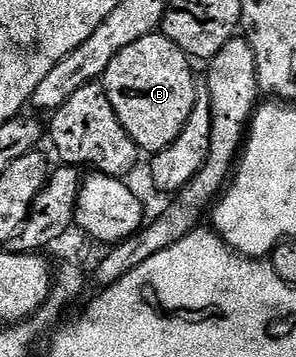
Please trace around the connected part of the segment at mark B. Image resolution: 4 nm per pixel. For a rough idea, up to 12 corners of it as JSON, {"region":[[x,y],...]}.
{"region":[[155,33],[102,74],[143,152],[180,137],[200,90],[189,55]]}

